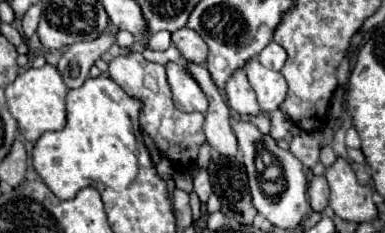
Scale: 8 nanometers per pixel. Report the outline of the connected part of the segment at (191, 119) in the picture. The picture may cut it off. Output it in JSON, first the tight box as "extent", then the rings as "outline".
{"extent":[109,52,205,170],"outline":[[[129,52],[125,56],[117,56],[109,62],[109,78],[121,86],[125,94],[131,98],[137,98],[143,108],[139,112],[139,124],[141,128],[153,138],[155,146],[159,152],[171,162],[175,170],[185,170],[189,164],[197,160],[199,146],[205,144],[205,134],[203,134],[203,122],[205,116],[201,112],[181,112],[175,108],[171,100],[171,90],[167,84],[165,76],[165,66],[147,62],[139,52]]]}

